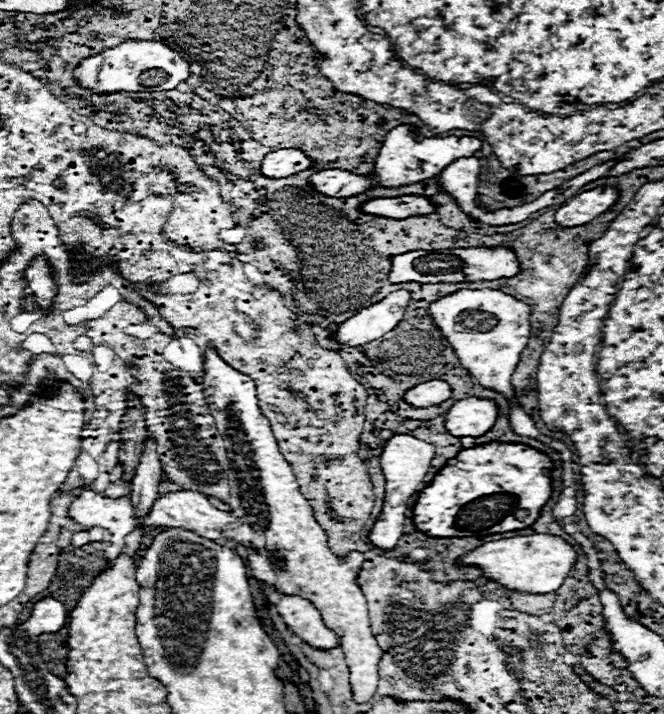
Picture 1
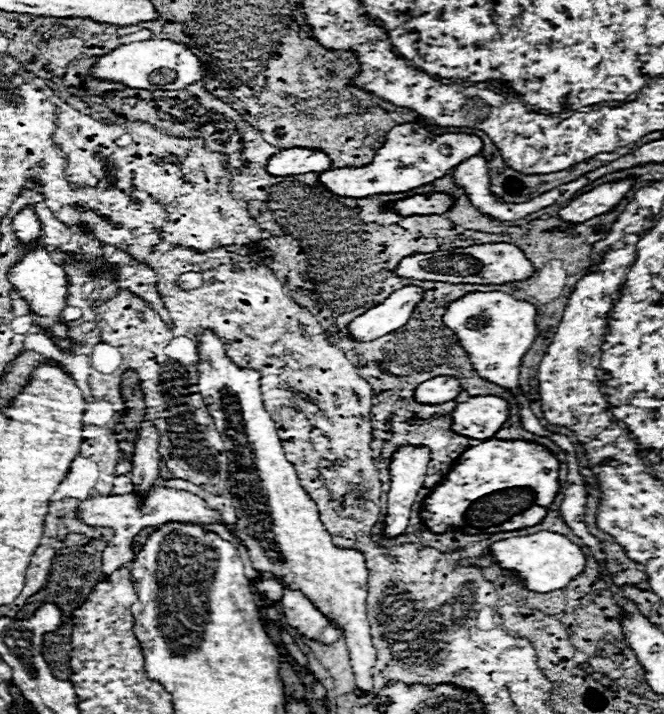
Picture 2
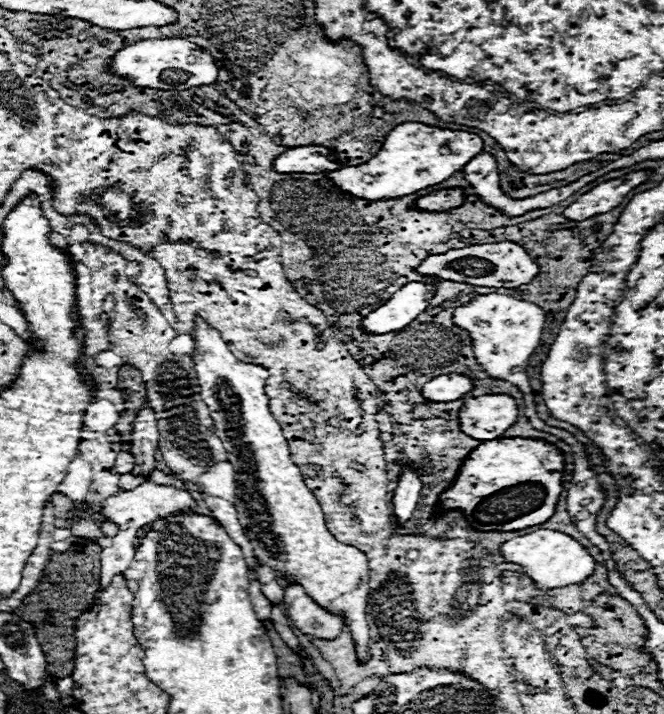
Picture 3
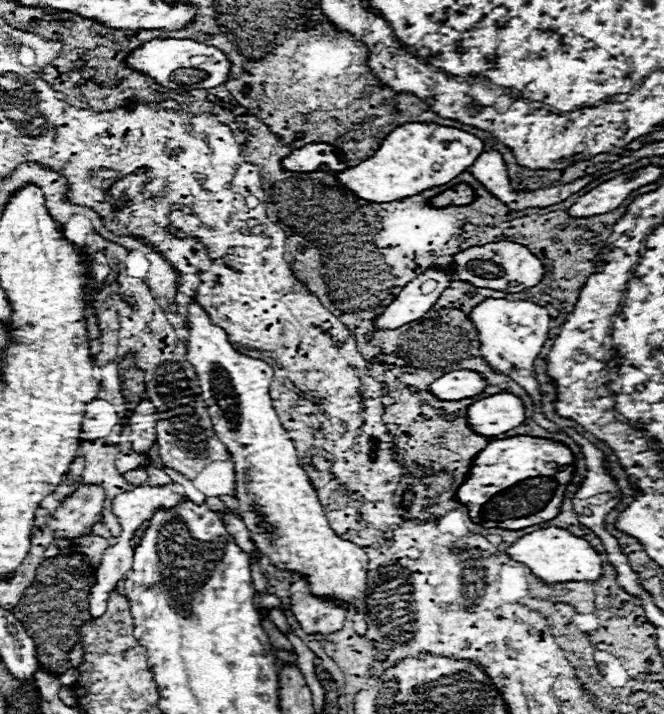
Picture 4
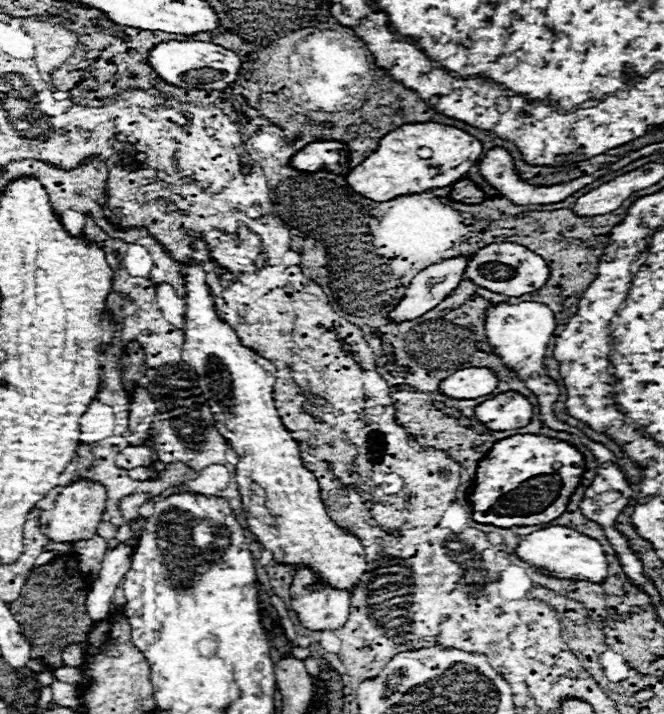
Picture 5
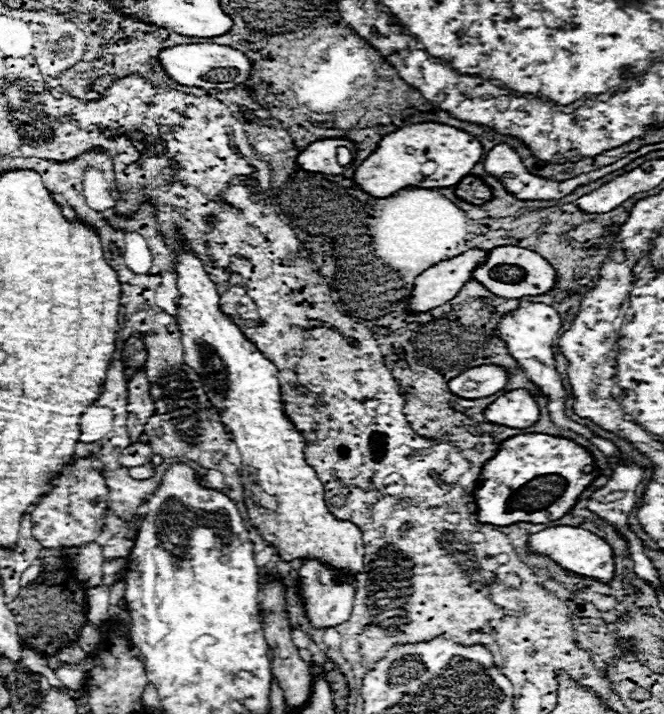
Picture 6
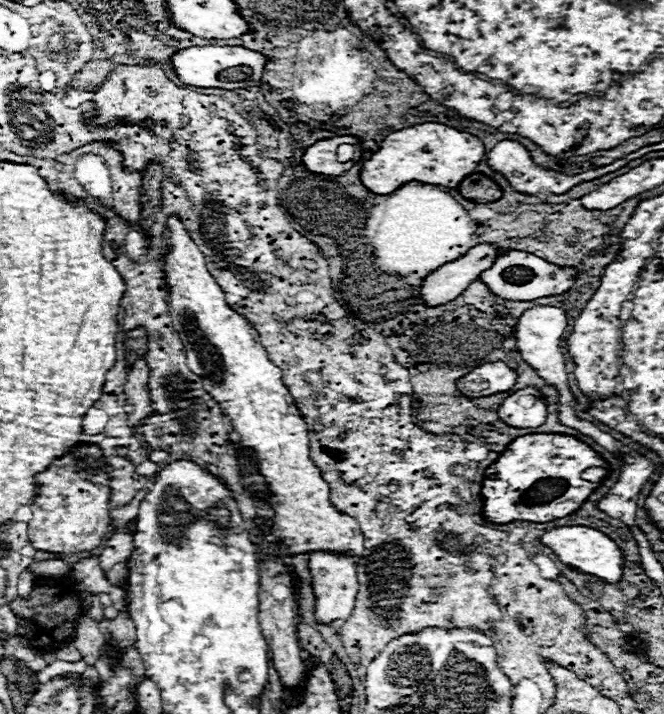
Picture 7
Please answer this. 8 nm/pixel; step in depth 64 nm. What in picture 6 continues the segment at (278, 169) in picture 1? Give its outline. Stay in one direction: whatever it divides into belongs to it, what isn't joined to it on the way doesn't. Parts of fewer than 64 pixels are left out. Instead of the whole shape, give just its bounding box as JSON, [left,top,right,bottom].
[296,138,352,176]

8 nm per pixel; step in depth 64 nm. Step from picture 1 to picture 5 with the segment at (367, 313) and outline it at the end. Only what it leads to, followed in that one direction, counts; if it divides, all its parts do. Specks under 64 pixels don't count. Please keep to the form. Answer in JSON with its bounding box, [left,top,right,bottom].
[388,256,468,324]

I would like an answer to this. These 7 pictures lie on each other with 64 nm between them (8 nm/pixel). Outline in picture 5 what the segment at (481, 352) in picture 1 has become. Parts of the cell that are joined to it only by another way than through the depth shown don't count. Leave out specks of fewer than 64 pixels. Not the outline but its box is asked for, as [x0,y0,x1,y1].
[484,302,556,374]

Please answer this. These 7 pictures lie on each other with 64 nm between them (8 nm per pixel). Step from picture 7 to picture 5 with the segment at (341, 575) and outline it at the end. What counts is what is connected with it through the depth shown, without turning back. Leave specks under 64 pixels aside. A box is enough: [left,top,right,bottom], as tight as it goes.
[290,568,350,630]

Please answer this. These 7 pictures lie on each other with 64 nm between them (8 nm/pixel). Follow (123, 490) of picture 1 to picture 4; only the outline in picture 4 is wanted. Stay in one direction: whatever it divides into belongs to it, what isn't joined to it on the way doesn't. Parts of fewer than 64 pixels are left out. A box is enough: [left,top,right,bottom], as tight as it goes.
[124,468,148,486]

